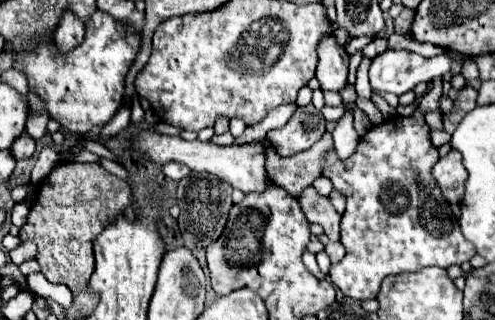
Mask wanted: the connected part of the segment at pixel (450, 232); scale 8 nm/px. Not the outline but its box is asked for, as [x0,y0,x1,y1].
[322,77,474,301]

